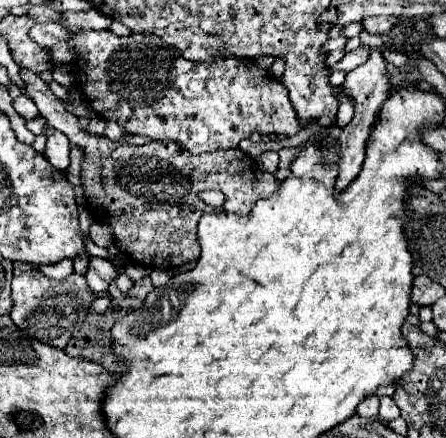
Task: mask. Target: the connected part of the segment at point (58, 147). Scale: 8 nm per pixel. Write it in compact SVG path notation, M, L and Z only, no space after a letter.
M46 127L46 151L44 157L58 169L58 171L66 171L66 167L70 165L70 143L68 137L60 135L60 131L56 131L54 127Z

